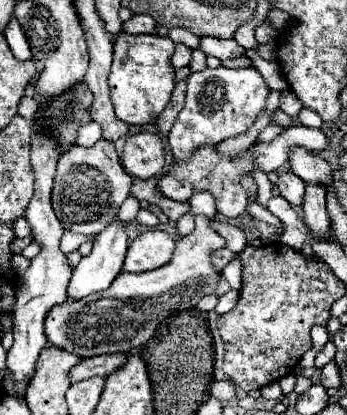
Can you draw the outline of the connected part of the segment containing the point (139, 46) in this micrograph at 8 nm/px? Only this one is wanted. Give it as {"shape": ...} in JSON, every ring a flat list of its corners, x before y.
{"shape":[[120,32,114,40,114,64,108,78,112,104,116,116,126,124,144,126,156,122,162,110,168,106,174,90,174,72,170,66,170,56,174,52,174,42,156,34,126,34]]}

